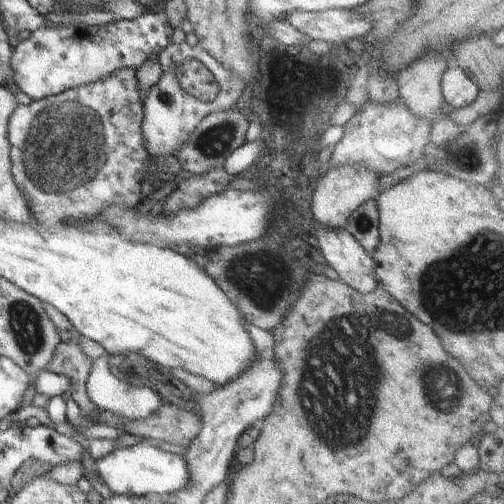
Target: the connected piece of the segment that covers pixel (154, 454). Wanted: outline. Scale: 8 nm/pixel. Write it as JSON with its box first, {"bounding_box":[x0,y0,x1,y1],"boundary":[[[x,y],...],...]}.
{"bounding_box":[93,443,187,498],"boundary":[[[154,443],[129,447],[117,447],[111,453],[100,459],[94,459],[93,467],[96,476],[102,484],[106,484],[115,495],[146,497],[150,492],[156,492],[161,498],[178,492],[186,486],[187,466],[182,456],[176,456],[170,450],[164,450]]]}

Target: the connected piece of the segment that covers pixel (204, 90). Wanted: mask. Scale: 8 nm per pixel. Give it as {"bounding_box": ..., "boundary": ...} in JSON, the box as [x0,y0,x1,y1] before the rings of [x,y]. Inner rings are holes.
{"bounding_box":[173,59,218,101],"boundary":[[[189,59],[175,66],[173,73],[177,76],[183,91],[199,98],[201,101],[213,101],[217,97],[218,86],[214,75],[200,61]]]}

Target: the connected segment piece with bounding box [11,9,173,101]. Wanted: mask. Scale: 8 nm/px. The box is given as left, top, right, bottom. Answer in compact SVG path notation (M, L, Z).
M152 9L132 20L118 19L99 26L50 24L46 29L32 31L30 38L34 44L18 43L14 47L11 56L13 82L35 101L69 88L99 82L116 71L128 69L136 72L147 58L158 55L168 46L172 33L165 15Z

